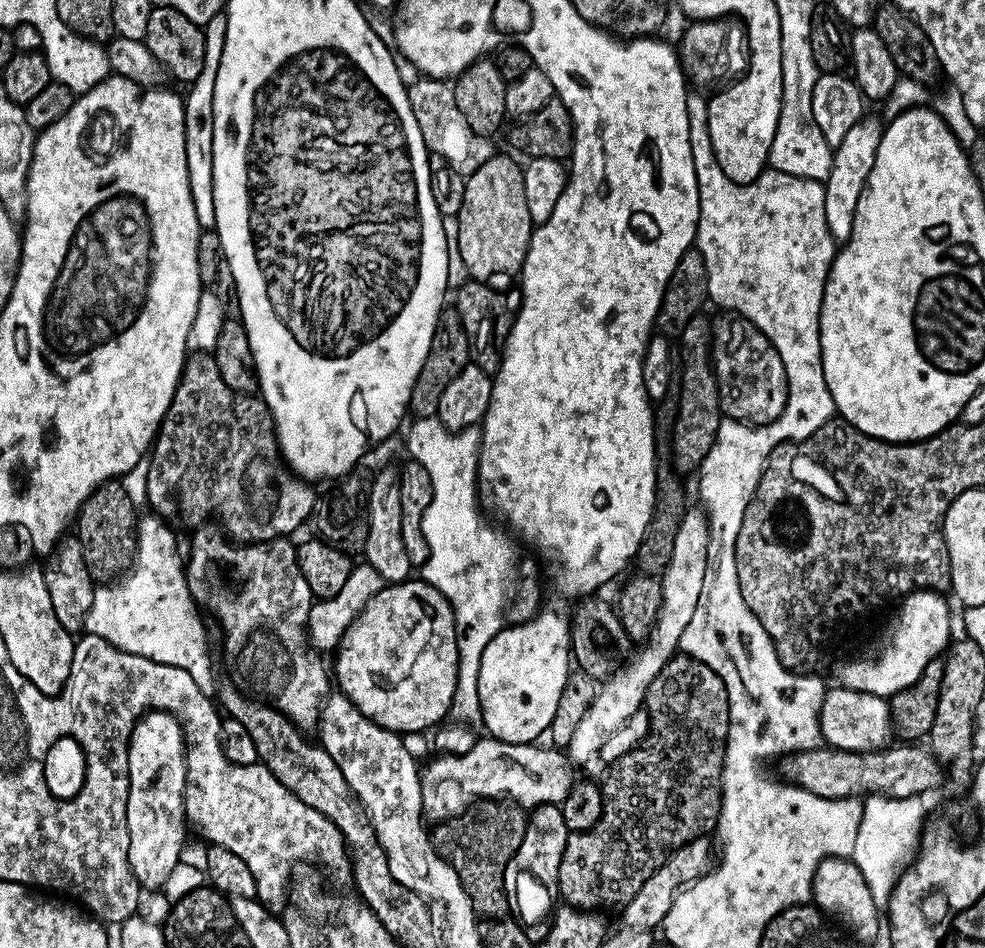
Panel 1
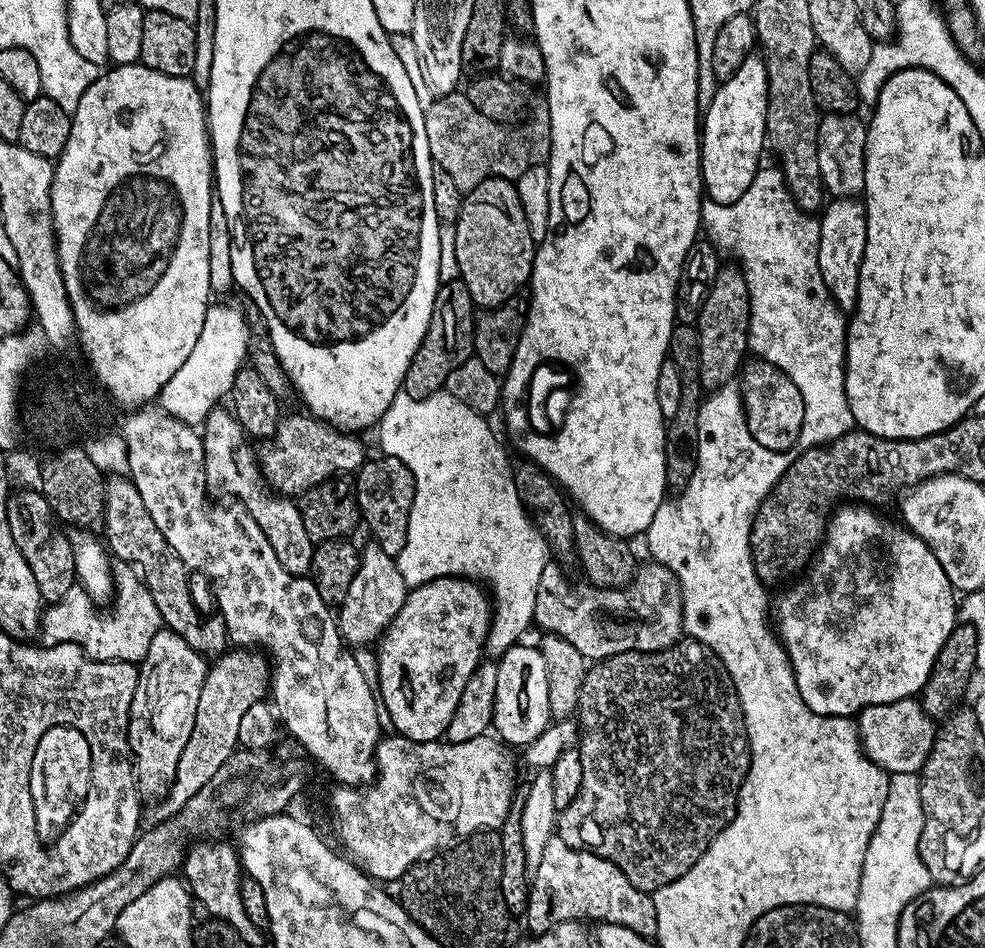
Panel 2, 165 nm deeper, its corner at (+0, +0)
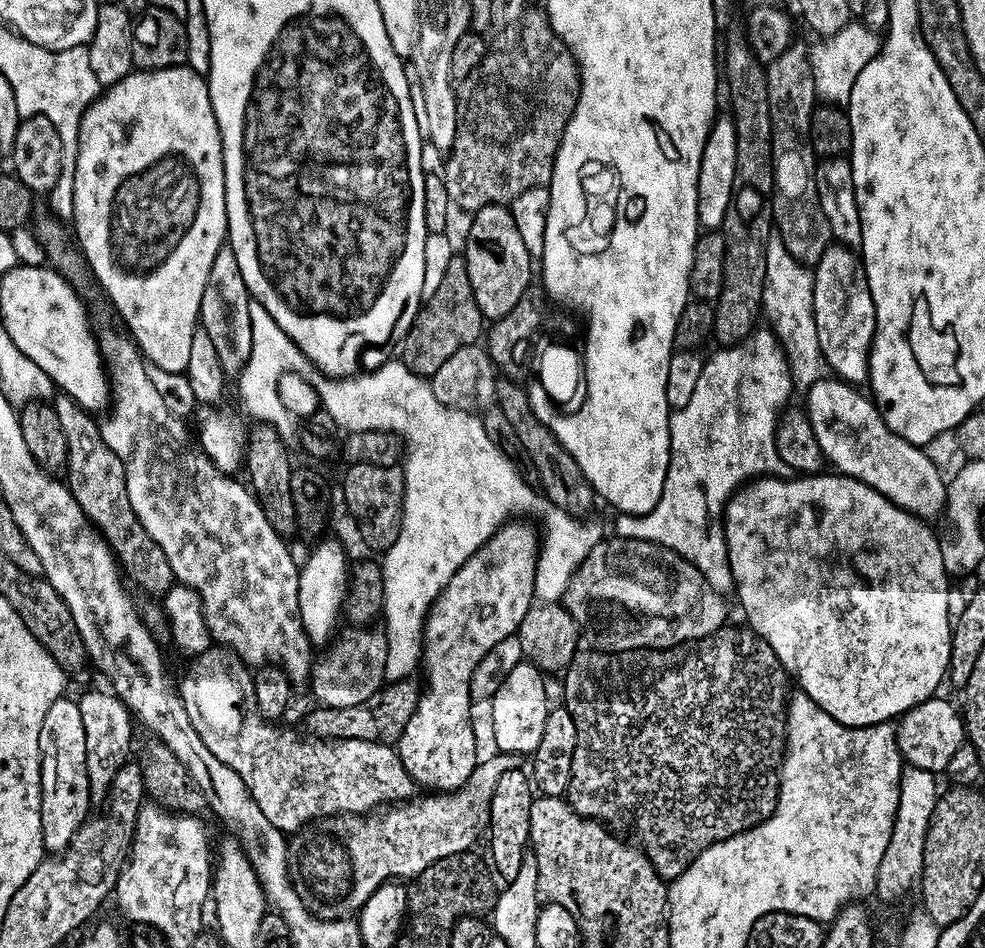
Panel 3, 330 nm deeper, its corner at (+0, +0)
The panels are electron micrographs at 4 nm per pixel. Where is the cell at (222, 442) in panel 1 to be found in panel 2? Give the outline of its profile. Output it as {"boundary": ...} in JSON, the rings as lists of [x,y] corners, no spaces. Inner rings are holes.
{"boundary":[[[311,414],[303,415],[285,415],[271,437],[265,439],[261,443],[264,445],[258,448],[260,473],[264,475],[267,487],[289,498],[300,497],[323,480],[359,472],[366,459],[364,444],[359,435],[337,430]]]}

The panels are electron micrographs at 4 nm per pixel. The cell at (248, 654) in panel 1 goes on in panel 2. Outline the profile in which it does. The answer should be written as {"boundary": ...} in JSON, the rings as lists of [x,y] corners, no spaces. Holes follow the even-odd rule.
{"boundary":[[[213,407],[201,429],[201,451],[209,489],[213,493],[229,492],[232,498],[243,504],[244,509],[254,518],[254,522],[262,526],[262,534],[266,534],[270,546],[274,546],[278,562],[286,566],[291,576],[308,576],[312,570],[314,542],[310,534],[306,534],[306,526],[302,526],[299,507],[289,497],[281,496],[266,487],[264,475],[260,473],[257,453],[248,444],[250,440],[244,428],[227,407],[220,407]]]}

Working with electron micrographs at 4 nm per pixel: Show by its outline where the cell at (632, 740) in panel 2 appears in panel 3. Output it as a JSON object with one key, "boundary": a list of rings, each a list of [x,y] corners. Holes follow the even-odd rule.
{"boundary":[[[747,626],[719,628],[714,634],[700,640],[689,640],[686,644],[675,644],[672,648],[639,648],[629,652],[577,651],[576,656],[563,673],[563,707],[574,718],[574,730],[578,730],[578,746],[574,746],[574,766],[566,799],[578,815],[607,821],[607,816],[617,816],[628,824],[640,827],[642,851],[654,866],[661,880],[677,880],[707,848],[722,842],[739,832],[745,832],[769,820],[774,814],[780,793],[780,764],[784,761],[784,739],[788,733],[788,671],[778,662],[778,654],[756,632]]]}

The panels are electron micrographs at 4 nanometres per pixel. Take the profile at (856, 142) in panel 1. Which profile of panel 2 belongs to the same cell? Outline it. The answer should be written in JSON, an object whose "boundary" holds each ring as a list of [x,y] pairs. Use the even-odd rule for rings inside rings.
{"boundary":[[[832,198],[825,203],[818,219],[820,222],[818,266],[822,270],[832,300],[839,306],[841,312],[851,314],[856,310],[858,278],[866,250],[866,210],[859,199]]]}

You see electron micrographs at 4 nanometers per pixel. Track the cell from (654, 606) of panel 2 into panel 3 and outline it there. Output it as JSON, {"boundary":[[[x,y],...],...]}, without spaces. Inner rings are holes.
{"boundary":[[[612,538],[612,541],[595,544],[586,554],[586,558],[578,566],[575,574],[570,578],[568,589],[563,598],[563,605],[574,618],[574,622],[580,627],[583,639],[588,640],[593,649],[597,652],[629,652],[639,648],[672,648],[675,644],[686,644],[689,640],[700,640],[704,636],[714,634],[719,628],[725,627],[728,620],[728,604],[725,597],[714,586],[708,584],[708,579],[701,574],[689,560],[672,551],[664,548],[660,544],[655,544],[649,540],[625,540],[623,538]]]}

